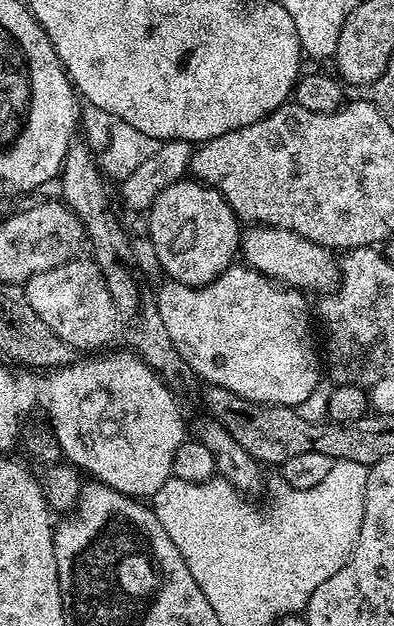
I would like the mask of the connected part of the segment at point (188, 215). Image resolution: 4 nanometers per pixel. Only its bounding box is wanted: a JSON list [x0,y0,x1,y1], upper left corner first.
[146,177,241,287]

